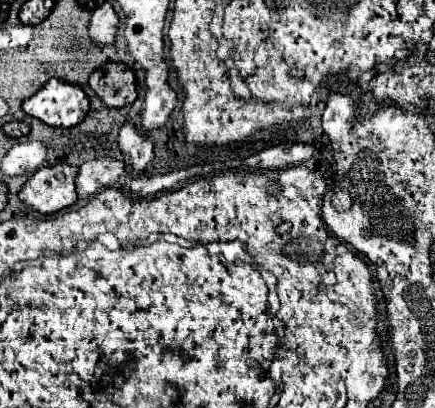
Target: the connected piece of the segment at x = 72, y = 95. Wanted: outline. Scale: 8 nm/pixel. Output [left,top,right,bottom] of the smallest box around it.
[23,78,89,128]

